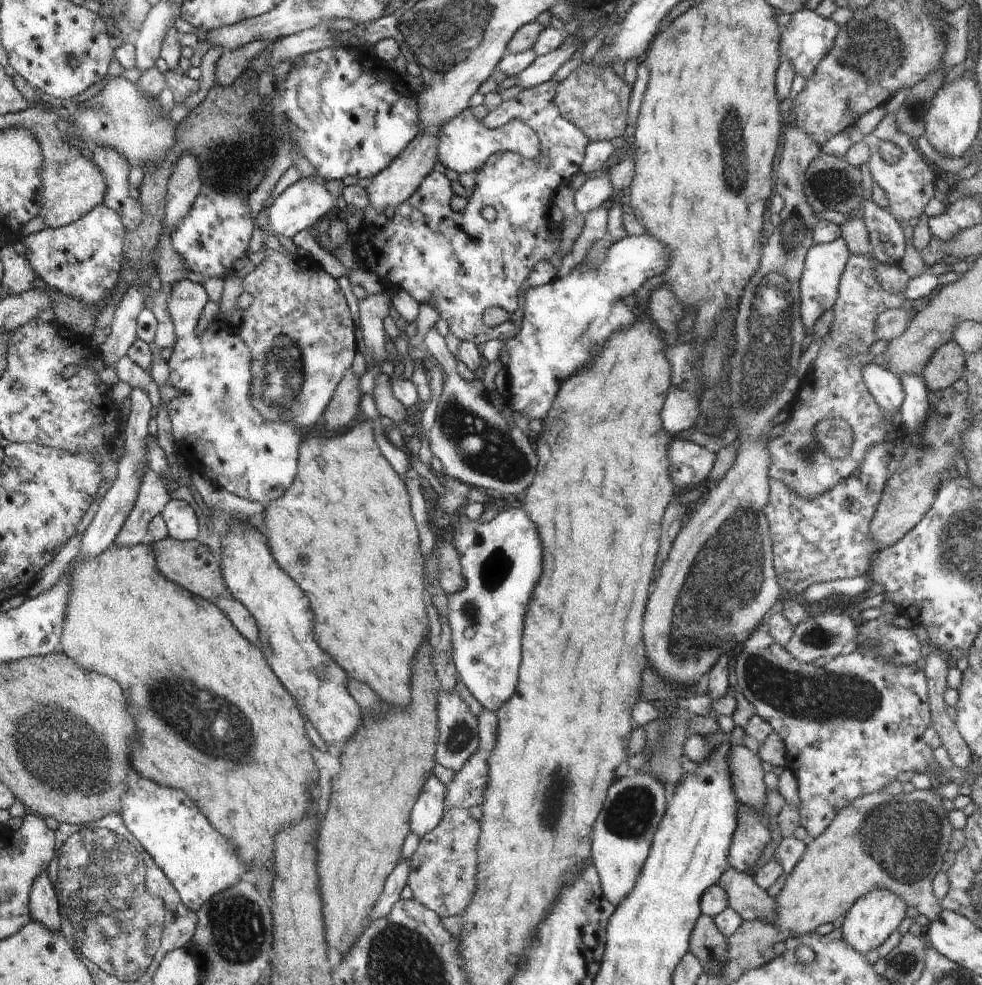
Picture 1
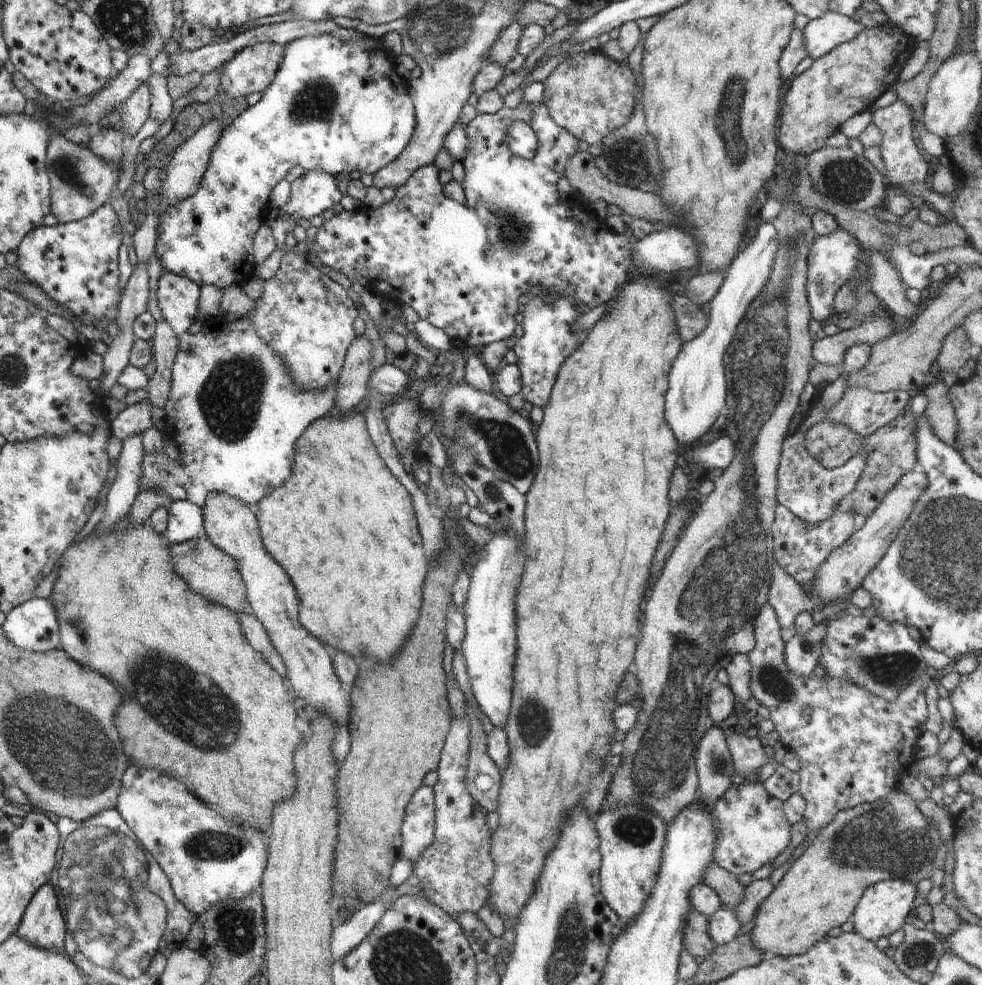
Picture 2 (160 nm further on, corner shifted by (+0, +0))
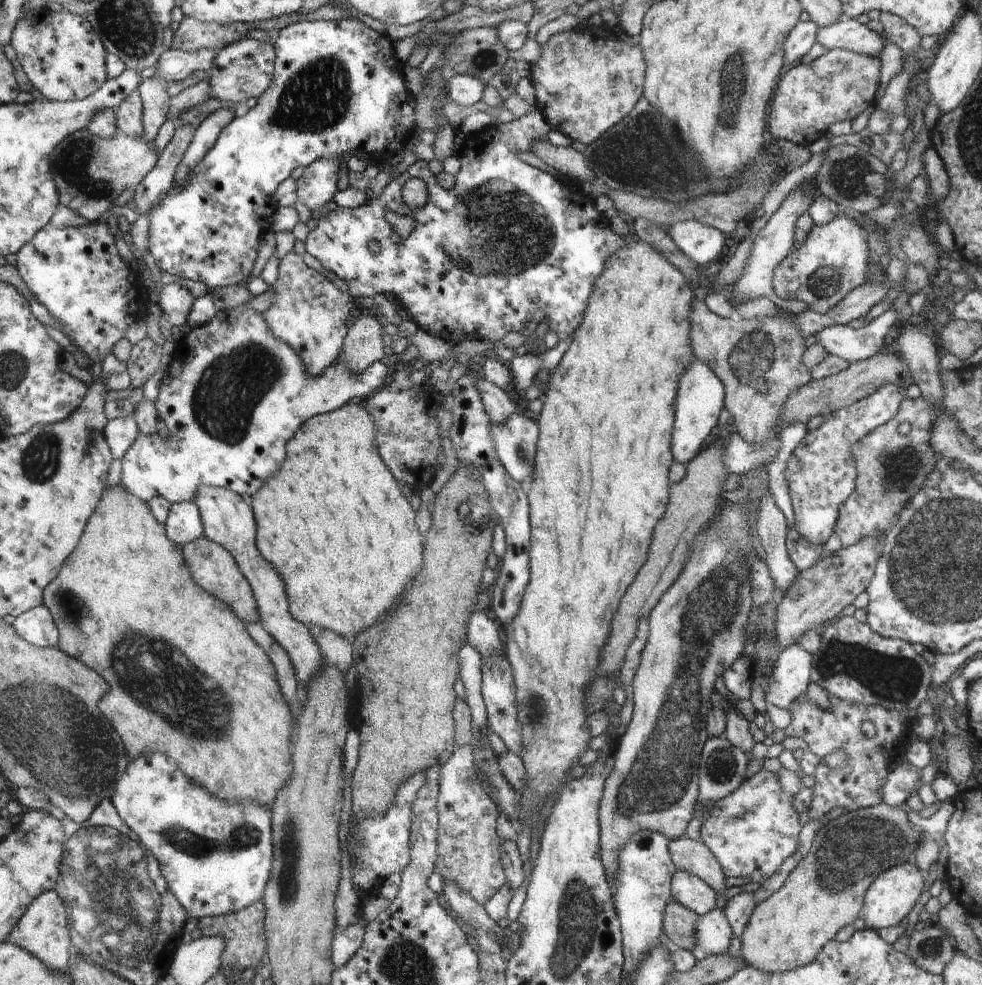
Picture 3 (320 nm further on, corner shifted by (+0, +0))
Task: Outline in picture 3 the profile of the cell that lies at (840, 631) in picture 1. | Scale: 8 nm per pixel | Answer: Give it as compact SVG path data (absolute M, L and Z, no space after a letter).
M799 642L782 649L768 686L764 687L766 703L786 709L798 696L807 692L811 683L813 655L802 648Z

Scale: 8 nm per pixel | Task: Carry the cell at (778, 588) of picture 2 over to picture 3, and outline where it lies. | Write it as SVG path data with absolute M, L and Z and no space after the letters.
M769 492L764 494L760 502L757 517L756 532L766 552L764 562L775 590L778 590L779 595L781 592L782 596L796 580L799 572L790 561L785 546L787 522Z

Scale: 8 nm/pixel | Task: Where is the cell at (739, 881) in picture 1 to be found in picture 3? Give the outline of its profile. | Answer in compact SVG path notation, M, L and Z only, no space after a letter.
M686 836L673 839L668 846L672 863L677 871L698 876L716 892L722 894L728 889L726 876L714 854L702 842L694 842Z

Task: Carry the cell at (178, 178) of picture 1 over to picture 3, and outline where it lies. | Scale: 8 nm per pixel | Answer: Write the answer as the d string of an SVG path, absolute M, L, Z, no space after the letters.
M223 104L213 112L208 118L204 118L200 126L195 129L196 135L189 145L188 151L182 156L181 164L178 164L174 180L178 184L184 184L192 170L200 164L202 157L216 143L220 132L226 124L234 120L235 114L232 109L228 110Z

